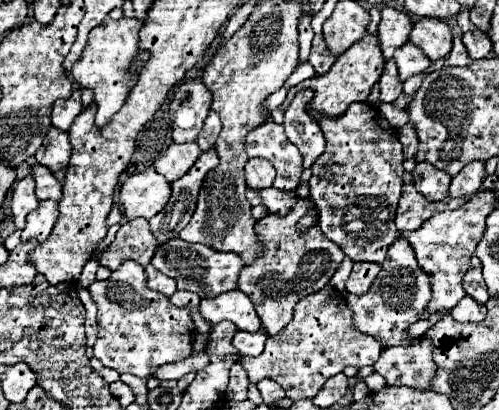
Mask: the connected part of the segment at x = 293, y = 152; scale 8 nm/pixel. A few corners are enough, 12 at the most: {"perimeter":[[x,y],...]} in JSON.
{"perimeter":[[266,122],[246,136],[246,154],[272,162],[280,190],[296,190],[302,154],[284,126]]}

